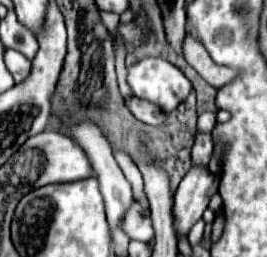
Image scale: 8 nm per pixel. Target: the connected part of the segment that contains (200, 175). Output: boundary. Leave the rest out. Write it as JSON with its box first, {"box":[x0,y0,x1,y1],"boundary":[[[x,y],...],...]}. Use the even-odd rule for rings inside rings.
{"box":[173,165,219,233],"boundary":[[[193,165],[193,169],[187,171],[187,175],[183,177],[183,181],[175,191],[175,205],[173,205],[175,229],[181,233],[189,233],[191,225],[197,219],[201,219],[203,211],[207,209],[217,189],[219,189],[219,177],[211,173],[209,167]]]}

